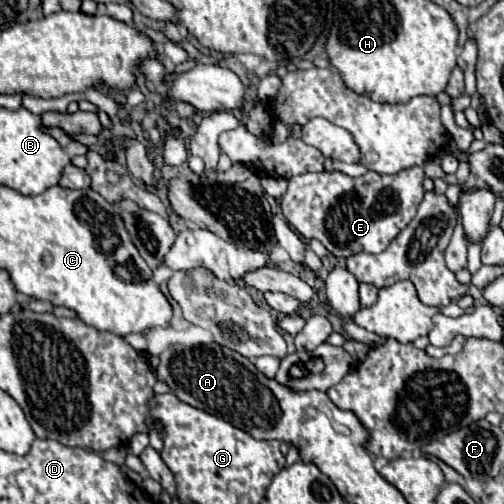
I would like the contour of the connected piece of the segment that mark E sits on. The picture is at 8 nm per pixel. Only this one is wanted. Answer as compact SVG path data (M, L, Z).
M420 166L400 170L398 174L392 174L392 176L382 176L370 170L358 178L346 176L342 172L320 172L320 174L308 172L288 180L288 192L280 200L280 206L282 206L284 218L296 232L300 232L306 240L312 240L312 238L320 240L326 246L326 250L336 258L350 258L360 252L380 254L396 238L396 234L402 228L406 228L408 222L414 218L418 204L422 202L422 196L424 196L422 180L424 180L424 170Z

